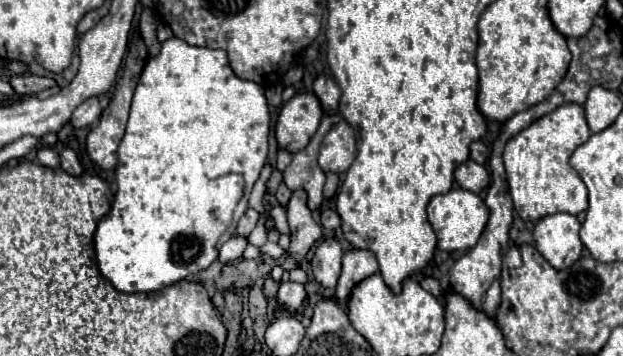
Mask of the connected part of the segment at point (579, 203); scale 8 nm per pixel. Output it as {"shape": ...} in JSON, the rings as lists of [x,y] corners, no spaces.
{"shape":[[[565,103],[539,117],[505,143],[503,163],[507,171],[507,185],[521,219],[537,221],[559,211],[577,215],[587,209],[587,187],[577,171],[569,167],[569,157],[589,137],[591,129],[587,125],[583,107],[577,103]]]}

